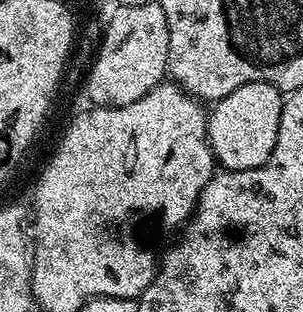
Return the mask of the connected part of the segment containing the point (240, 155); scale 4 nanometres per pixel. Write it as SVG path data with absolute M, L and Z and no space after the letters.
M247 83L222 101L212 106L207 117L209 145L213 148L216 164L225 171L254 169L271 155L275 139L279 135L279 119L283 94L271 83Z

